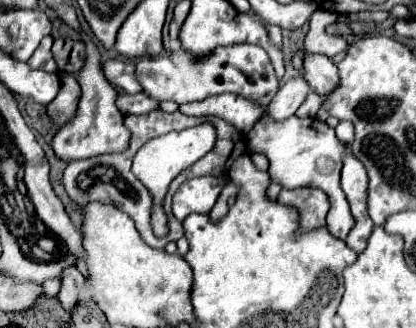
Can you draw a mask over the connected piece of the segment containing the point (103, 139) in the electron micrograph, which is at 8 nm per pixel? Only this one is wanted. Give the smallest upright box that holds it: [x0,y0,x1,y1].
[52,33,130,163]

